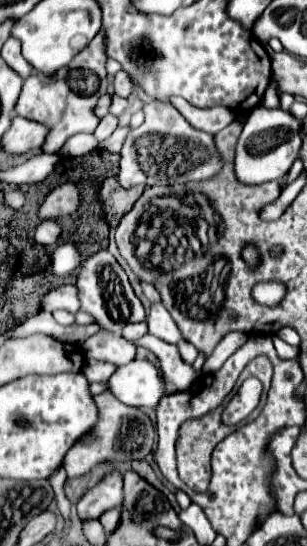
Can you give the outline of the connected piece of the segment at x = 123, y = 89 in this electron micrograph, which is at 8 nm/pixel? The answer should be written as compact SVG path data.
M119 71L115 75L115 95L119 97L129 97L135 91L135 81L127 71Z

